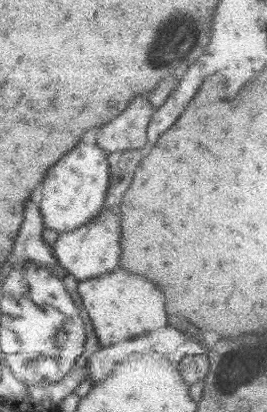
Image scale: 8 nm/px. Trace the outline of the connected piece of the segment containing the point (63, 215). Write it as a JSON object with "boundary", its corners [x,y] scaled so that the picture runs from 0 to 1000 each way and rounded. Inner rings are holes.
{"boundary":[[[330,330],[292,357],[255,367],[154,439],[157,483],[146,495],[165,551],[210,558],[221,568],[258,563],[348,536],[382,510],[397,464],[412,454],[412,398],[401,376]]]}

